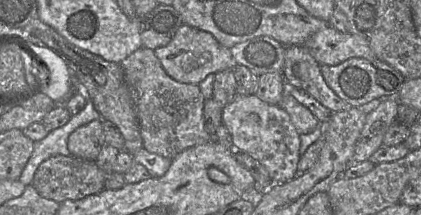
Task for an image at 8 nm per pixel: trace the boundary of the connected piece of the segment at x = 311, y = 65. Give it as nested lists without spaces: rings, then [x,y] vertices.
[[[304,45],[286,46],[282,74],[288,88],[304,90],[332,112],[348,111],[351,106],[327,85],[320,66]]]

